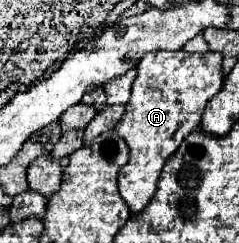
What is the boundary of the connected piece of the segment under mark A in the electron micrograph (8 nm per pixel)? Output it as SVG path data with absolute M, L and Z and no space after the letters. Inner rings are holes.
M152 51L138 63L138 75L132 83L132 97L126 113L116 125L116 133L130 149L128 163L118 173L118 189L132 215L140 211L154 197L162 167L180 147L180 143L200 125L206 103L222 89L222 57L220 53L188 53L180 51Z

